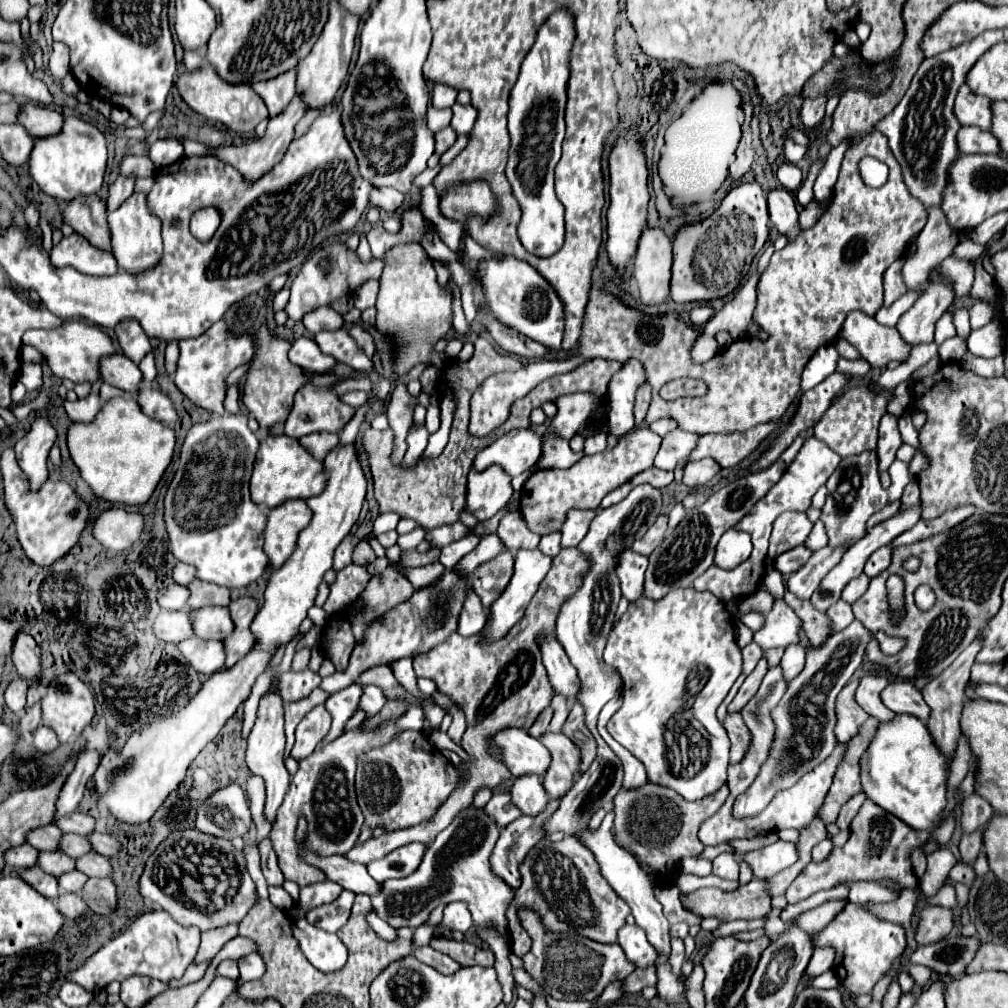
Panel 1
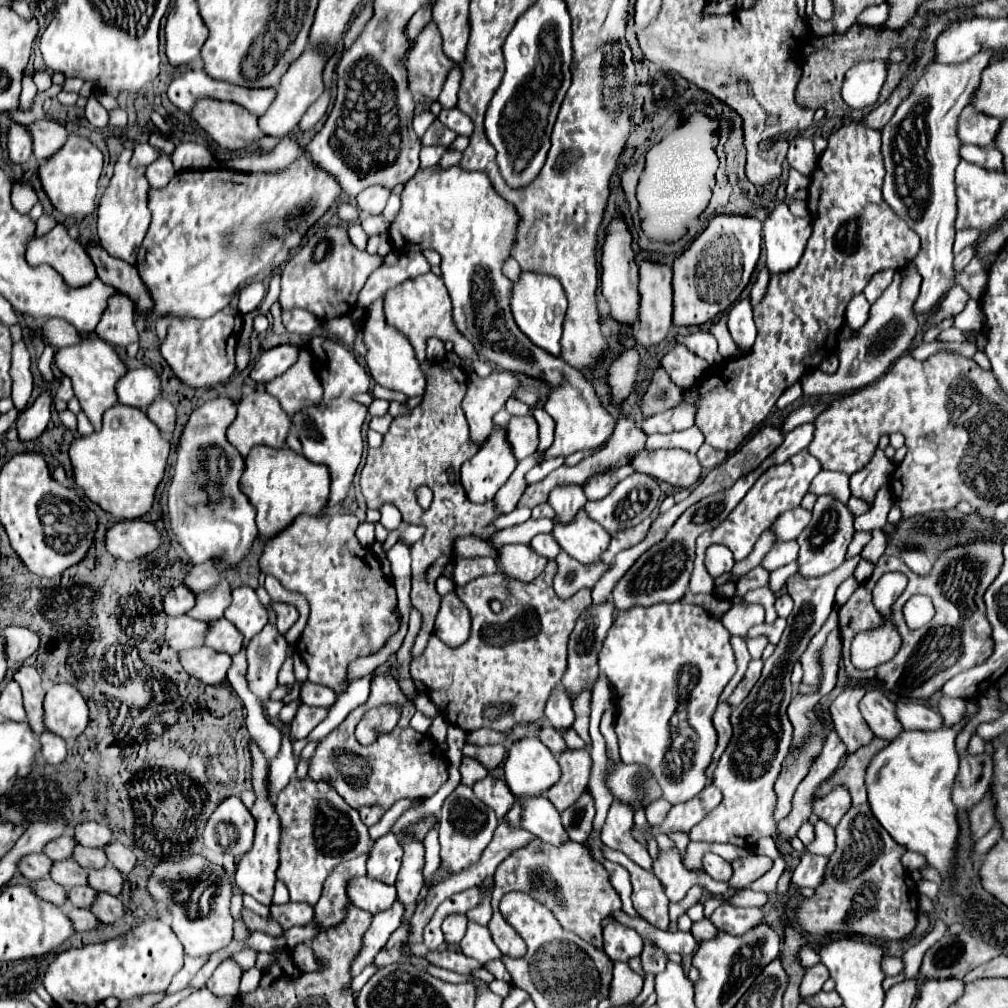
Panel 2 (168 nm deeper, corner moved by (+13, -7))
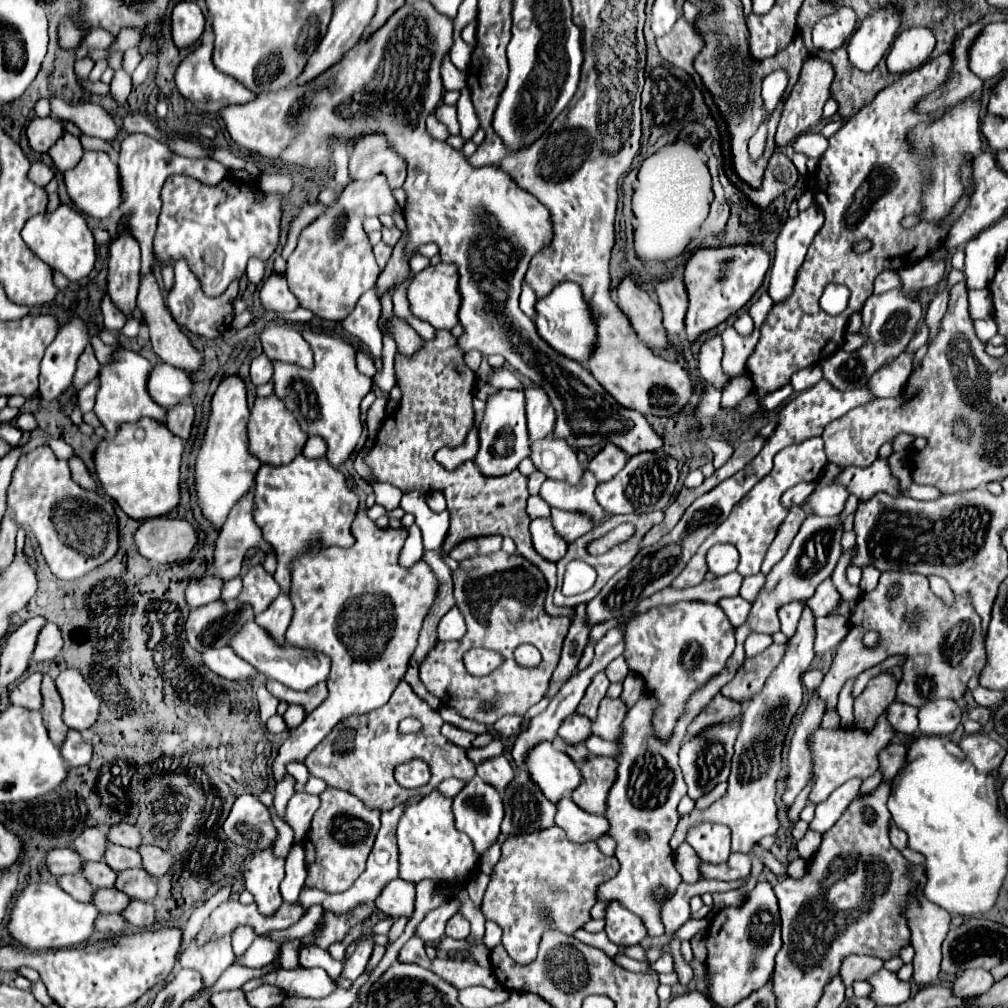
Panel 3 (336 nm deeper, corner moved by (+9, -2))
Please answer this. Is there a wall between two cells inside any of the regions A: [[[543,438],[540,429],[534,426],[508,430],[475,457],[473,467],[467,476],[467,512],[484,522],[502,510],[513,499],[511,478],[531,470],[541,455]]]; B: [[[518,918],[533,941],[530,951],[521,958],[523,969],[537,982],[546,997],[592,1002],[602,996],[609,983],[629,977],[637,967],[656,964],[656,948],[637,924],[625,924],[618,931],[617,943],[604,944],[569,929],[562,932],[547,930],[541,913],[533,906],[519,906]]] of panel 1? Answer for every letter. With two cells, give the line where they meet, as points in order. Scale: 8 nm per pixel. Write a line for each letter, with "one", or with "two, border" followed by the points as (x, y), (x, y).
A: two, border (473, 465), (476, 469), (482, 469), (493, 463), (499, 464), (511, 477)
B: two, border (617, 942), (625, 956), (636, 967)

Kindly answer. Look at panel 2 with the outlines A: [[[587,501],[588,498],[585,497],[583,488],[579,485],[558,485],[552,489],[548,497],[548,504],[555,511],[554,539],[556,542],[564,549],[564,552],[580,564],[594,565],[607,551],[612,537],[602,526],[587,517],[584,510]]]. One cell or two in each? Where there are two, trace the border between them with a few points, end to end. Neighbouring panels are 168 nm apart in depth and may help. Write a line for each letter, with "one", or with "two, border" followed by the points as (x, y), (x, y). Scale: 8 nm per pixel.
A: two, border (583, 509), (565, 524), (555, 522)

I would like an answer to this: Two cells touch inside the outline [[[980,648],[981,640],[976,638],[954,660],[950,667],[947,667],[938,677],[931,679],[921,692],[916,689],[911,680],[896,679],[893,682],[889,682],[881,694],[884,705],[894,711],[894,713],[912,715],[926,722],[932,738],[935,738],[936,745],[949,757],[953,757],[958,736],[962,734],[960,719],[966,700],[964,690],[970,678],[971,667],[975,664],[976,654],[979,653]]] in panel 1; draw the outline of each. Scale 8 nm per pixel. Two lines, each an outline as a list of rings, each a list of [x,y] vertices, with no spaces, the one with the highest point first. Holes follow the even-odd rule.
[[[976,638],[974,642],[954,660],[954,663],[952,663],[950,667],[947,667],[938,677],[931,679],[924,689],[921,690],[924,701],[926,701],[926,704],[928,704],[931,710],[926,726],[928,726],[932,738],[935,738],[936,745],[949,757],[953,757],[958,736],[962,734],[960,719],[966,700],[964,690],[970,678],[971,667],[975,664],[976,654],[979,653],[980,648],[981,640]]]
[[[896,679],[883,689],[881,699],[884,705],[896,714],[907,714],[927,722],[931,710],[920,690],[911,680]]]

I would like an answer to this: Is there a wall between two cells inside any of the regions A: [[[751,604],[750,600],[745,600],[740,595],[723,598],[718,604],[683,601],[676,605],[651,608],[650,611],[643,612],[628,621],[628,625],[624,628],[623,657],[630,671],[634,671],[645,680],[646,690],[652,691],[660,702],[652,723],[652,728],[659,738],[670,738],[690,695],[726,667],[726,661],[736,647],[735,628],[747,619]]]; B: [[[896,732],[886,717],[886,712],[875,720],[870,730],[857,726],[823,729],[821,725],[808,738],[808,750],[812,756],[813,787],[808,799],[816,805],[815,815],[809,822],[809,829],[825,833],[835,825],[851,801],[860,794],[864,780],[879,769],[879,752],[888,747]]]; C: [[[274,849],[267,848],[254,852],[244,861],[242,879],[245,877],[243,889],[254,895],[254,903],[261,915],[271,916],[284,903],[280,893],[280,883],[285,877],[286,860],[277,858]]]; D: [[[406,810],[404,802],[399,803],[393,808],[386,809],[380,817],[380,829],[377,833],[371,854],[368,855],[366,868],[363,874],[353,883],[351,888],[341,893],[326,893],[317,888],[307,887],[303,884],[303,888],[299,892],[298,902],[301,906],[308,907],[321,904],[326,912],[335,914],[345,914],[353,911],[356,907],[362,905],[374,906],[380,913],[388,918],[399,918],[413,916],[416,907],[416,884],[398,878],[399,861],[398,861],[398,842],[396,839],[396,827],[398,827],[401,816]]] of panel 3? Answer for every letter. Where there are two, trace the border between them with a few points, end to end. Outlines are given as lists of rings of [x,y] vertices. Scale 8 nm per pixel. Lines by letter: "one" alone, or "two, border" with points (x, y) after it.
A: two, border (718, 603), (728, 620), (735, 627)
B: two, border (864, 779), (862, 777), (848, 778), (816, 806)
C: one
D: two, border (397, 878), (393, 878), (379, 892), (374, 900), (374, 905)

